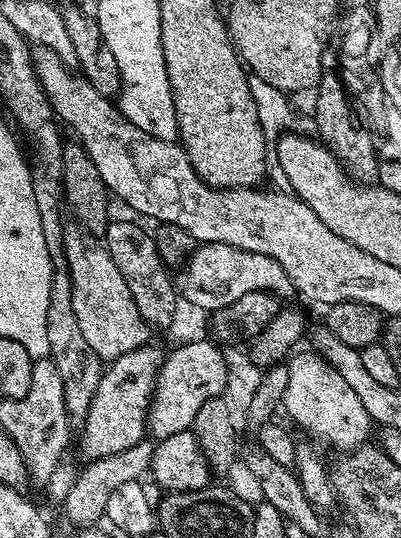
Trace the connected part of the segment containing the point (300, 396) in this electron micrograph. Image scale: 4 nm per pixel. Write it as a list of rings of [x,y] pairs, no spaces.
[[[316,352],[298,353],[287,363],[289,378],[281,402],[282,408],[303,428],[343,449],[342,452],[356,450],[368,440],[366,437],[370,429],[373,429],[372,419],[364,408],[363,401],[356,396],[351,385],[343,381],[338,371]]]

